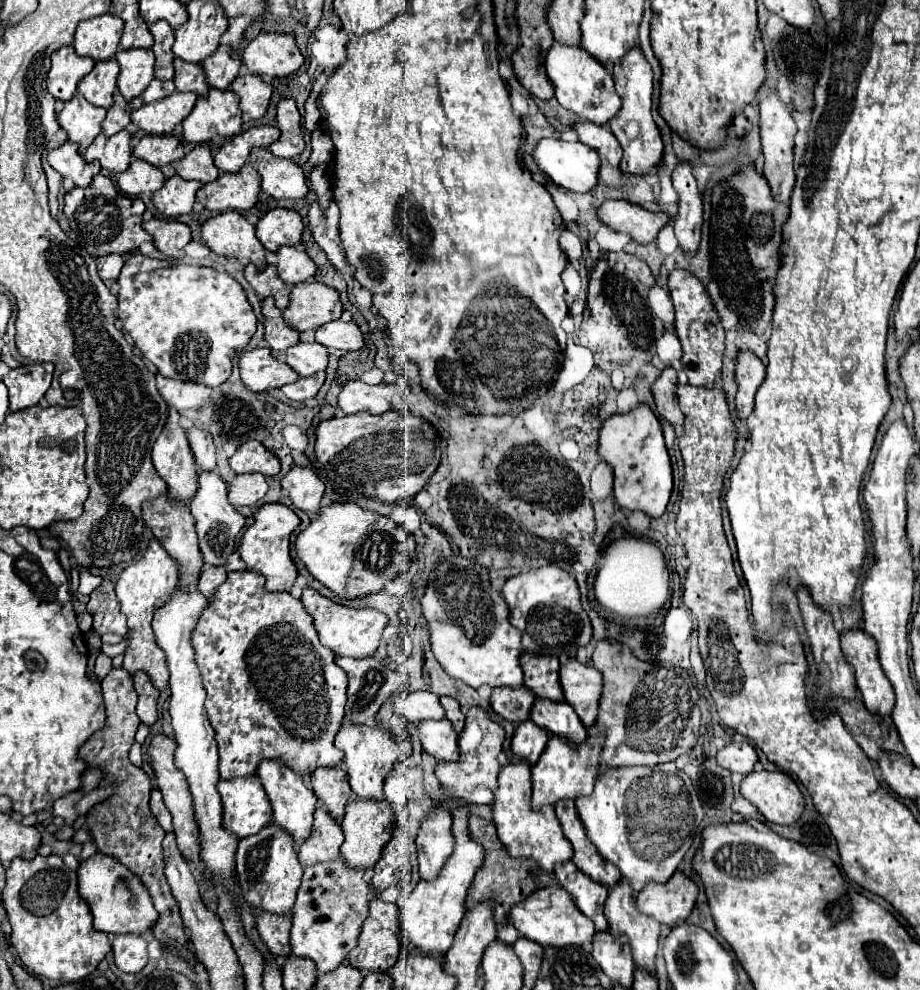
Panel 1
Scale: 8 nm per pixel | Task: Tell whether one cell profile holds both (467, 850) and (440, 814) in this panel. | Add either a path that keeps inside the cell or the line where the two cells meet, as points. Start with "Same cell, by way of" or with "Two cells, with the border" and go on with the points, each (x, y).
Two cells, with the border (421, 880), (435, 880), (439, 873), (442, 873), (447, 859), (452, 857), (455, 848), (455, 836), (452, 832), (453, 811)

